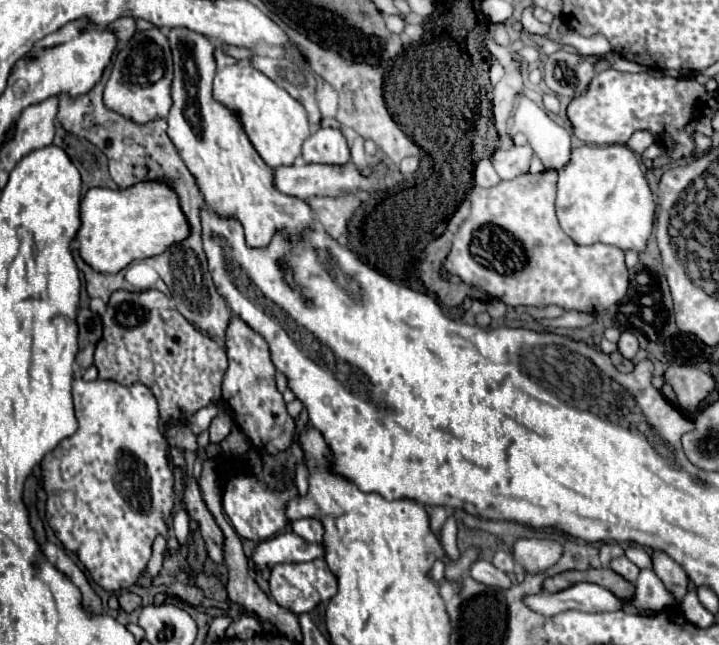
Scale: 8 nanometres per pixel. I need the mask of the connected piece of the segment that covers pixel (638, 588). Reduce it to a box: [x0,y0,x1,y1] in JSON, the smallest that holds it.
[631,569,679,611]

